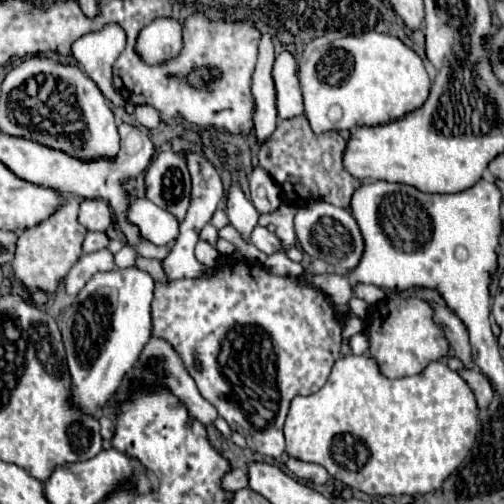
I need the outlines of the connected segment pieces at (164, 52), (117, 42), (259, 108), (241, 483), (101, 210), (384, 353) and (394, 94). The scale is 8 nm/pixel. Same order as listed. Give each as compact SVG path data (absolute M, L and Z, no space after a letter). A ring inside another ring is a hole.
M155 18L139 32L137 54L149 66L169 62L183 48L181 24L175 18Z
M105 26L99 32L91 32L81 36L73 44L73 58L79 64L87 64L87 76L99 86L105 98L109 98L115 106L121 106L123 96L113 88L111 82L111 66L117 60L117 56L125 48L125 32L115 26Z
M265 34L261 36L259 42L259 60L257 68L253 72L253 84L251 84L251 94L255 100L253 108L253 130L259 146L271 138L277 126L277 108L275 108L275 86L271 78L271 68L273 68L275 52L273 52L273 42L271 36Z
M235 468L231 470L229 474L225 474L223 478L223 488L225 490L241 490L241 488L247 488L249 482L247 482L247 470L241 470L241 468Z
M83 200L79 210L79 224L89 232L105 232L111 226L111 208L105 200Z
M391 296L377 304L367 320L365 336L369 340L369 356L379 364L379 370L387 378L415 376L435 360L449 354L449 344L441 328L431 320L431 306L419 298Z
M367 30L361 36L347 36L337 38L337 34L327 34L315 38L305 46L305 52L299 60L299 82L305 100L305 116L309 118L311 128L317 134L327 134L331 130L351 130L355 126L375 126L395 118L405 116L411 110L417 110L429 96L431 80L421 62L421 58L407 48L399 38L379 34L375 30ZM337 106L339 118L331 120L329 108Z

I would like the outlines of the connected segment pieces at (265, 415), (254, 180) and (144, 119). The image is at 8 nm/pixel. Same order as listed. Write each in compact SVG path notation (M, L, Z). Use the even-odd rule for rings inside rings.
M231 258L211 276L163 280L155 286L153 336L163 338L179 354L201 396L209 400L233 432L245 436L247 446L263 456L279 458L285 452L283 424L295 396L315 394L341 354L343 326L321 290L295 276L275 276L261 264Z
M259 166L253 168L249 176L249 188L251 188L251 200L259 213L271 213L279 208L281 188L269 176L269 172L265 172Z
M135 106L135 117L138 122L141 122L141 125L150 130L161 123L157 110L153 110L151 106Z

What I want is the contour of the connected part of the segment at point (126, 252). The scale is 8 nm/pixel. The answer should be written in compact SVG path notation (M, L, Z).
M123 246L117 254L115 254L115 266L117 268L127 268L135 264L135 250L131 246Z

